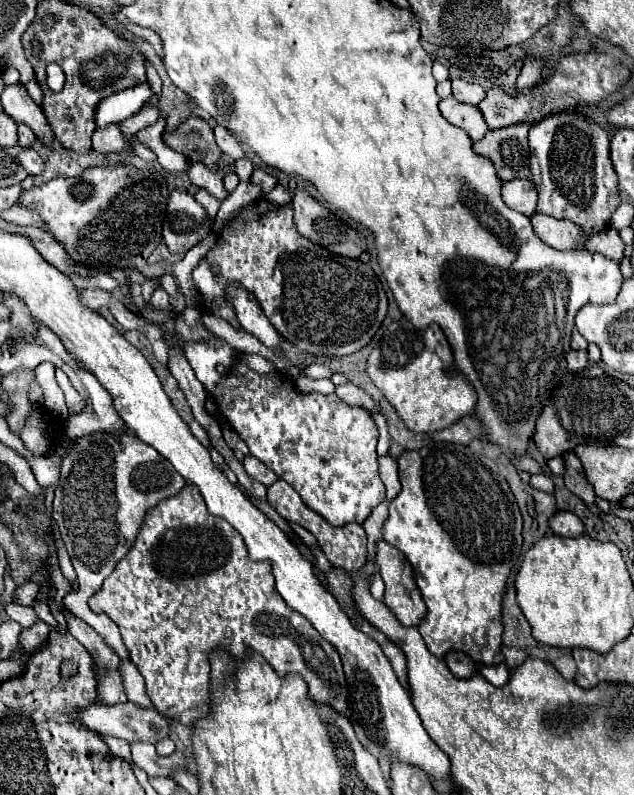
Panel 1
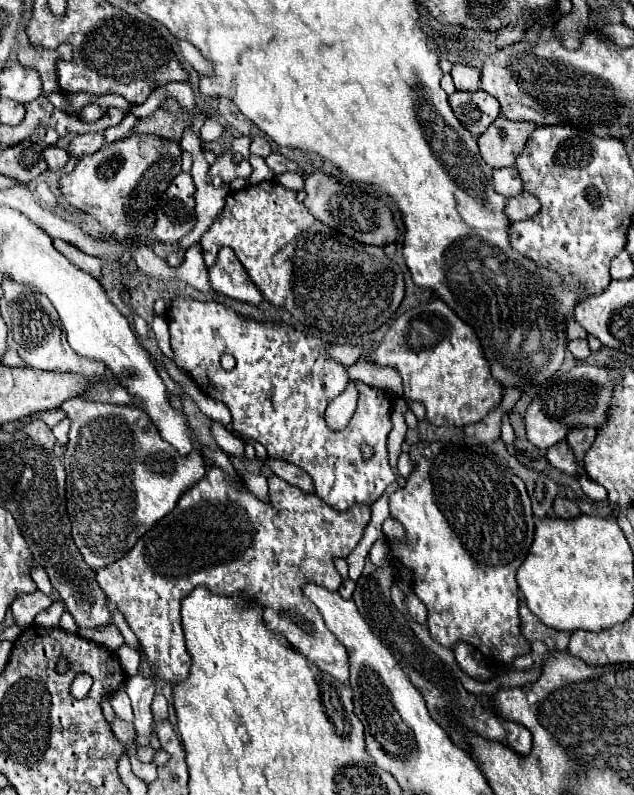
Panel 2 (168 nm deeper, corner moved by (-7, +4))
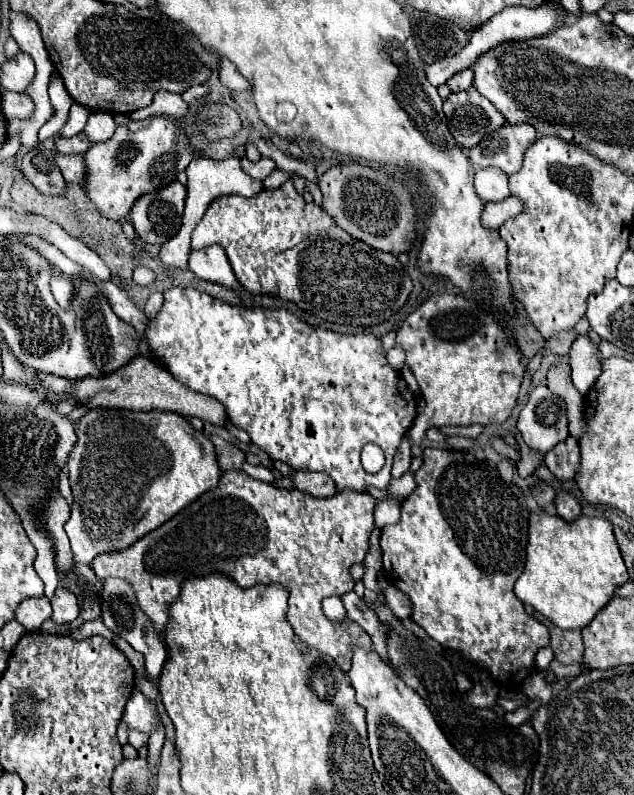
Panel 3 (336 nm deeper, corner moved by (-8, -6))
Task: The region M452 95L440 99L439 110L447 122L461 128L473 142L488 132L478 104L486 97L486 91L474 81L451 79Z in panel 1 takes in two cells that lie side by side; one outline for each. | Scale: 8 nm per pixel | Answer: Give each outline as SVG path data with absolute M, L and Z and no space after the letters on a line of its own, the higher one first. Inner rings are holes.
M451 79L451 85L454 98L464 104L478 106L486 97L486 91L474 81Z
M454 95L440 99L439 110L447 122L461 128L473 142L482 139L489 130L479 108L456 100Z

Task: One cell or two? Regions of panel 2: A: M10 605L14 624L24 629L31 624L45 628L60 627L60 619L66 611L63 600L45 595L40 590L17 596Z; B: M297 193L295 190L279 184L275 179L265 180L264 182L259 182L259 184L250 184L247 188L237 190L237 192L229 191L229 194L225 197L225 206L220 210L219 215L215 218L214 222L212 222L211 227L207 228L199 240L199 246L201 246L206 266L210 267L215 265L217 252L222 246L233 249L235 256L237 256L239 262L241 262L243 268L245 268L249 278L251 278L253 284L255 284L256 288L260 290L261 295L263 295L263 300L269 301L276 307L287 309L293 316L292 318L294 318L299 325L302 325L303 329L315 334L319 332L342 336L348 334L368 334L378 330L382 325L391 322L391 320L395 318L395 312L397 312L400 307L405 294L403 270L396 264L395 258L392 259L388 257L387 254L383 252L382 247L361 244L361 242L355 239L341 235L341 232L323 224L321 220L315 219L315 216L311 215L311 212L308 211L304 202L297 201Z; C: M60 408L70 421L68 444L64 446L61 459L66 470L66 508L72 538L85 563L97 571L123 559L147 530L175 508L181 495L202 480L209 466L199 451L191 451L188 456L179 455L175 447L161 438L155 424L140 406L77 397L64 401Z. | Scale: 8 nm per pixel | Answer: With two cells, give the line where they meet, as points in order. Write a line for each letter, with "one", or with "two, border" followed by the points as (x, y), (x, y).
A: two, border (54, 598), (34, 618), (34, 622)
B: one
C: one

